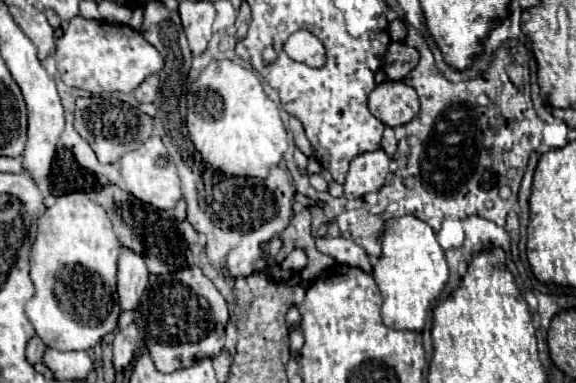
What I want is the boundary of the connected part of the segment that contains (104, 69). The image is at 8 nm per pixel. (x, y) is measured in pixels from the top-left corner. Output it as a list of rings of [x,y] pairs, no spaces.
[[[74,17],[68,23],[66,35],[56,41],[54,59],[66,85],[86,89],[96,95],[102,91],[132,93],[150,73],[158,73],[162,69],[162,57],[158,57],[158,49],[144,41],[144,37],[132,27],[90,21],[84,17]]]

